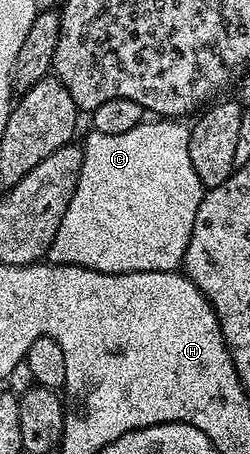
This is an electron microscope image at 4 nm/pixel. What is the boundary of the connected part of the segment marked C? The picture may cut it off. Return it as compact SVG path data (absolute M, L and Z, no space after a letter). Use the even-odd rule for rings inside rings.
M143 121L136 129L128 129L128 133L89 132L86 143L81 144L82 164L80 177L76 181L76 189L72 193L72 201L68 201L68 209L64 209L64 217L60 221L60 229L56 229L56 237L50 246L49 262L76 265L84 269L92 269L109 275L123 275L137 271L178 271L182 258L188 249L188 241L192 237L192 225L196 225L196 209L200 209L200 201L204 188L200 177L196 177L196 169L192 169L192 157L188 157L188 141L190 127L182 121Z

